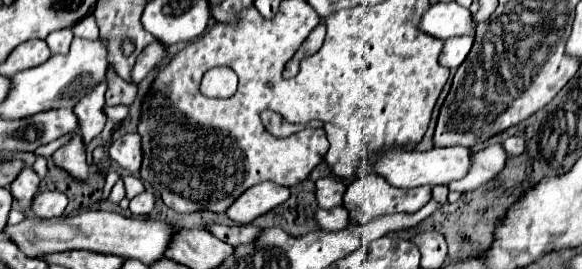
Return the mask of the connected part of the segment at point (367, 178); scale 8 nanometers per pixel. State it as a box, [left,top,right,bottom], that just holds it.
[343,175,431,225]

